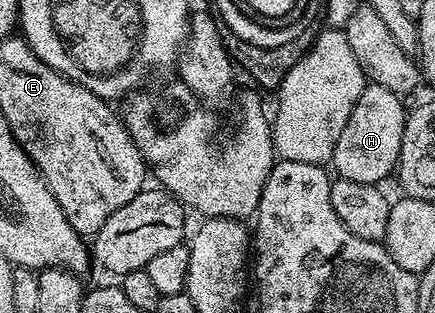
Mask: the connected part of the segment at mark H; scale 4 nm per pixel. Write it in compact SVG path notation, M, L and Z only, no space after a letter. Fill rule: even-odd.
M371 85L365 86L362 97L358 97L358 105L354 105L354 113L350 113L350 121L346 121L346 129L342 129L342 137L338 137L338 145L334 145L334 153L332 154L330 163L331 166L336 166L336 175L342 179L349 179L350 181L362 181L363 183L375 183L377 185L383 184L383 179L387 177L388 174L395 172L397 170L398 164L400 162L400 145L402 142L401 132L398 130L398 119L396 123L396 103L397 100L392 97L386 97L386 93L381 89L381 87L374 87Z

